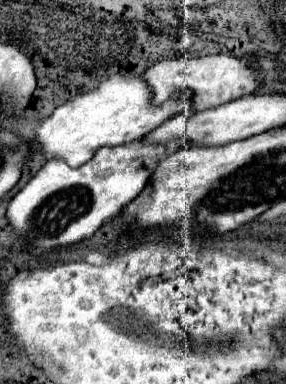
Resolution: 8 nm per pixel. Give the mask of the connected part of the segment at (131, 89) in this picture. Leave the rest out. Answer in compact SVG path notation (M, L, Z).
M143 74L109 76L95 90L83 92L59 106L49 118L41 122L31 142L37 142L43 148L47 160L59 156L67 160L71 168L79 168L81 164L91 160L99 146L119 146L125 142L141 140L171 116L191 114L191 100L193 92L183 90L179 96L157 106L153 104L151 86L143 78Z

